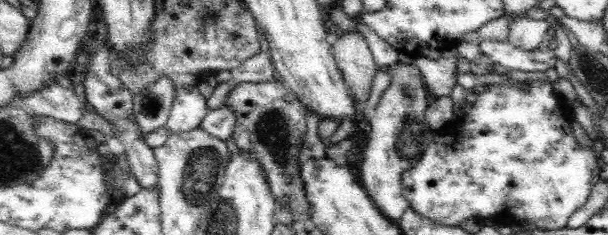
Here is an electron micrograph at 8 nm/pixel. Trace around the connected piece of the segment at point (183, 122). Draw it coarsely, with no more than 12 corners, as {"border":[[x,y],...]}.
{"border":[[197,85],[175,90],[166,128],[199,127],[209,109]]}

